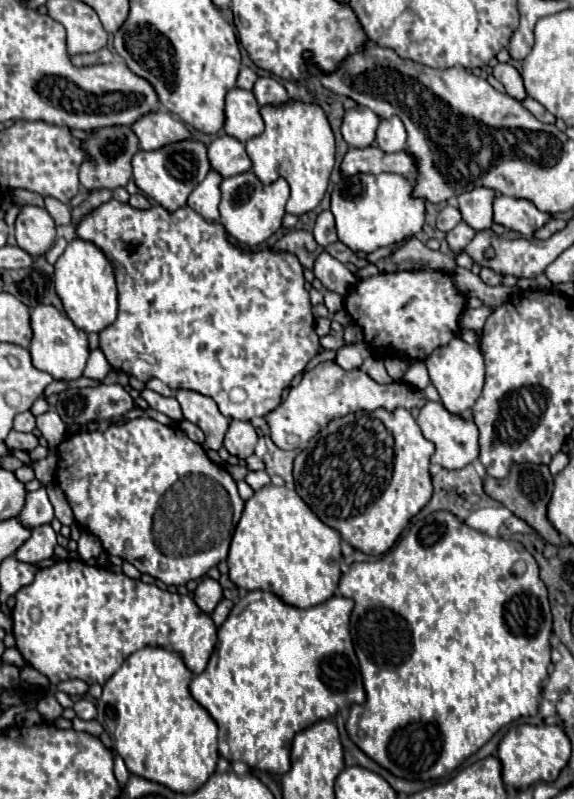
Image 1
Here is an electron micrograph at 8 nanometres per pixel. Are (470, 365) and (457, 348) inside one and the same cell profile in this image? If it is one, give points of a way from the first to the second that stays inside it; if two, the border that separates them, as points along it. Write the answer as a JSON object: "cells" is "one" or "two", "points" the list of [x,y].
{"cells":"one","points":[[463,356]]}

